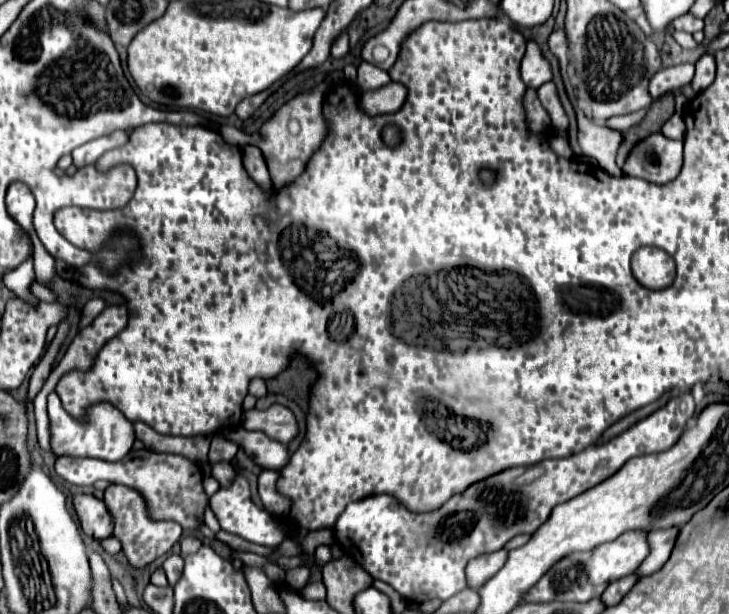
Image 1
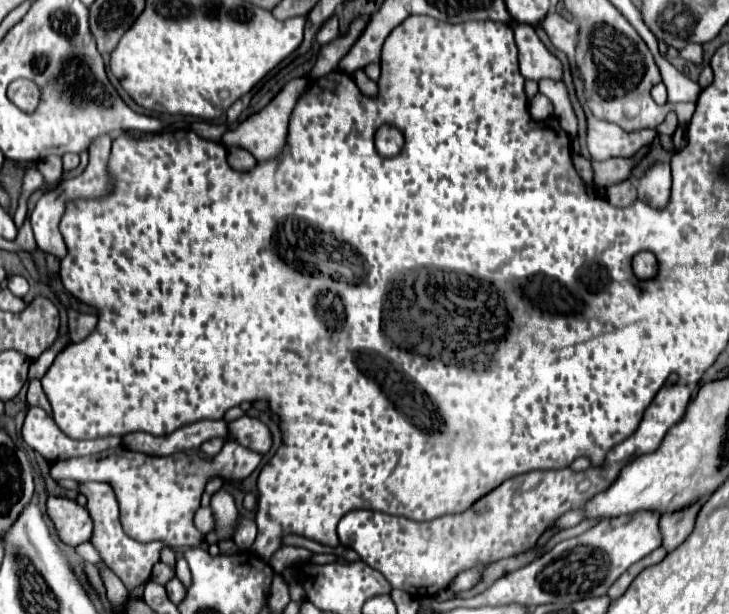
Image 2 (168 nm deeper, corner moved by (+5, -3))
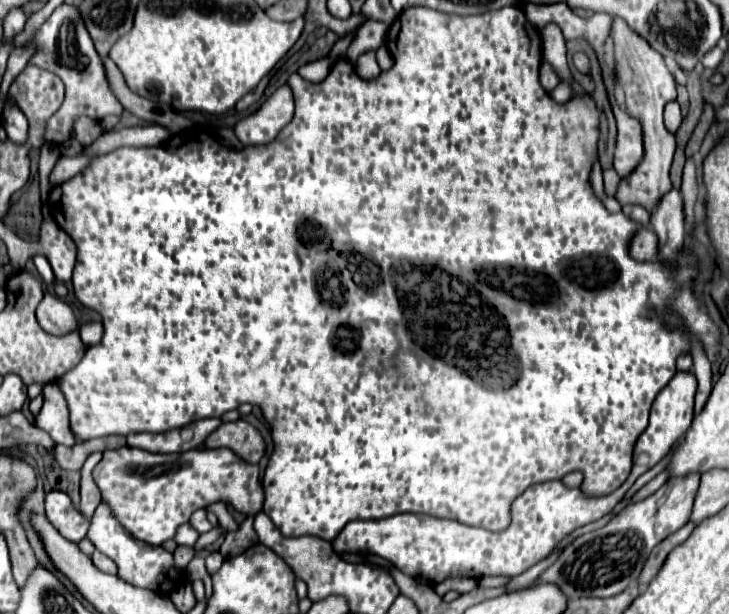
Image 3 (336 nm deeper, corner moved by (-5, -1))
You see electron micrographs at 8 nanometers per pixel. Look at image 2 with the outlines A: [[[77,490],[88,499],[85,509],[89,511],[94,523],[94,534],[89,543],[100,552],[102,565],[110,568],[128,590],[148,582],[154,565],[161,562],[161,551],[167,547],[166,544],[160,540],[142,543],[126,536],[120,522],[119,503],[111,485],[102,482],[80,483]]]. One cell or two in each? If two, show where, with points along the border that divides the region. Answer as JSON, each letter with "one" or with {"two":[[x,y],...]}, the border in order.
{"A":"one"}

